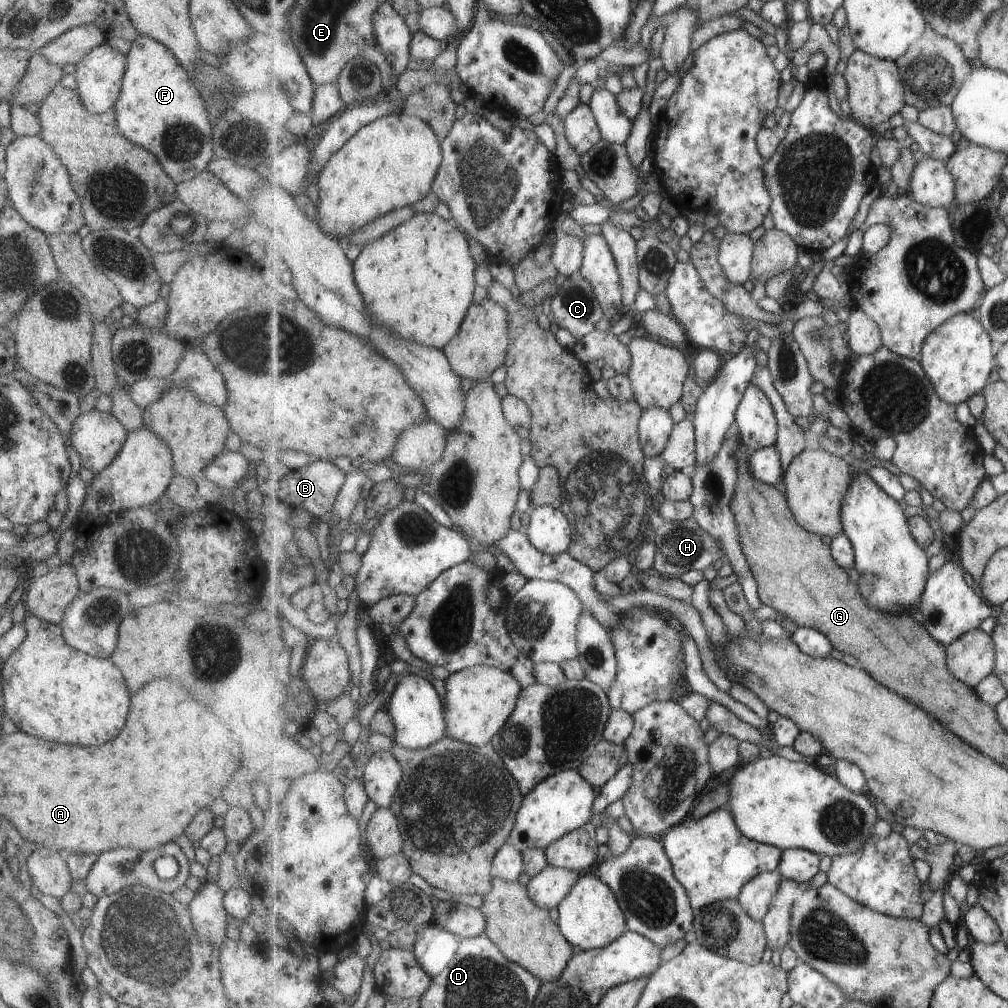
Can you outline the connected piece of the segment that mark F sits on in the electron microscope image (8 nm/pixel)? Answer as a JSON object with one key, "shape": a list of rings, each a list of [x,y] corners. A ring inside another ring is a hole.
{"shape":[[[138,35],[133,40],[125,58],[125,72],[119,97],[113,106],[119,133],[133,145],[137,144],[140,148],[151,152],[161,164],[163,172],[169,176],[170,180],[173,180],[175,185],[191,180],[193,176],[206,170],[209,160],[214,158],[212,154],[213,125],[207,116],[205,104],[199,96],[197,87],[173,58],[173,54],[163,44],[147,36]]]}

